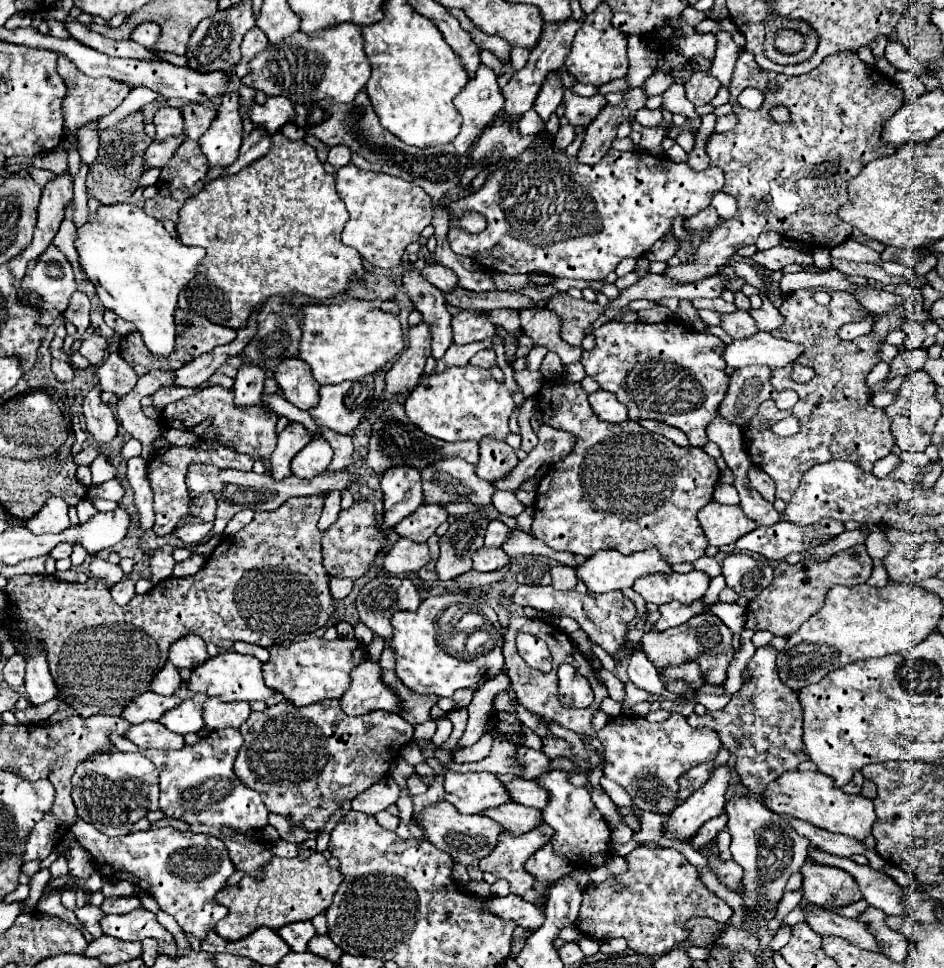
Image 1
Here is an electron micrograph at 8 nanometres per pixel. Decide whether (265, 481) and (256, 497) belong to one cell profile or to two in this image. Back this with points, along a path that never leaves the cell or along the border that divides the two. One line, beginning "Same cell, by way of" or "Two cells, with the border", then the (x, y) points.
Same cell, by way of (263, 489)

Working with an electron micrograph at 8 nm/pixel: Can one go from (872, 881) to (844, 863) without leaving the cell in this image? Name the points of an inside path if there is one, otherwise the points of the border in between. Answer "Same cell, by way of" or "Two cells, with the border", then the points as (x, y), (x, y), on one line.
Same cell, by way of (858, 871)

